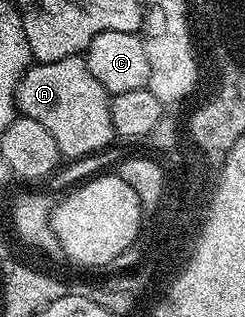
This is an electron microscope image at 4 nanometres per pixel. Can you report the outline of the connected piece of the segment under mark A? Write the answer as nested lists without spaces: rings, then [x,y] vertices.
[[[84,55],[59,62],[30,63],[17,83],[17,112],[35,118],[59,142],[62,157],[89,156],[115,140],[111,122],[111,94],[85,68]]]

